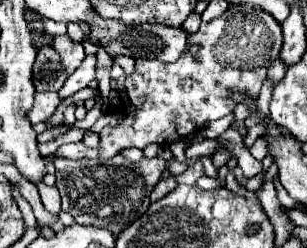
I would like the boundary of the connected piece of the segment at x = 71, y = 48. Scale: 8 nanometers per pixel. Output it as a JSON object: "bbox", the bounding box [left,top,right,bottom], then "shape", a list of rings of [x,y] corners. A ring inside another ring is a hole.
{"bbox":[52,35,84,75],"shape":[[[68,35],[64,37],[54,37],[52,47],[58,51],[60,59],[62,59],[62,67],[66,71],[66,75],[70,75],[72,71],[76,71],[84,59],[84,49],[80,43],[72,43]]]}

